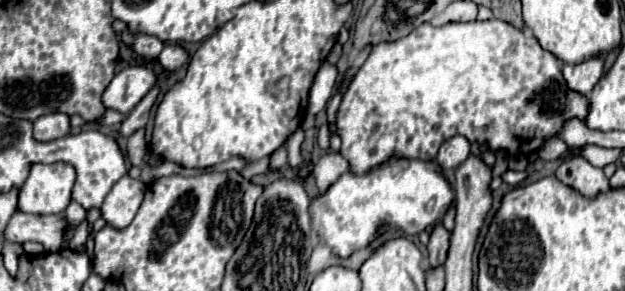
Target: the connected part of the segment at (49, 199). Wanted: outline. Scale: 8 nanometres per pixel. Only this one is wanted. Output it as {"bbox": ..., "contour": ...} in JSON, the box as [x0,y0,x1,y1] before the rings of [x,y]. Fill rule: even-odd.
{"bbox":[18,162,74,214],"contour":[[[68,162],[32,164],[18,194],[18,210],[28,214],[60,214],[72,194],[74,166]]]}

